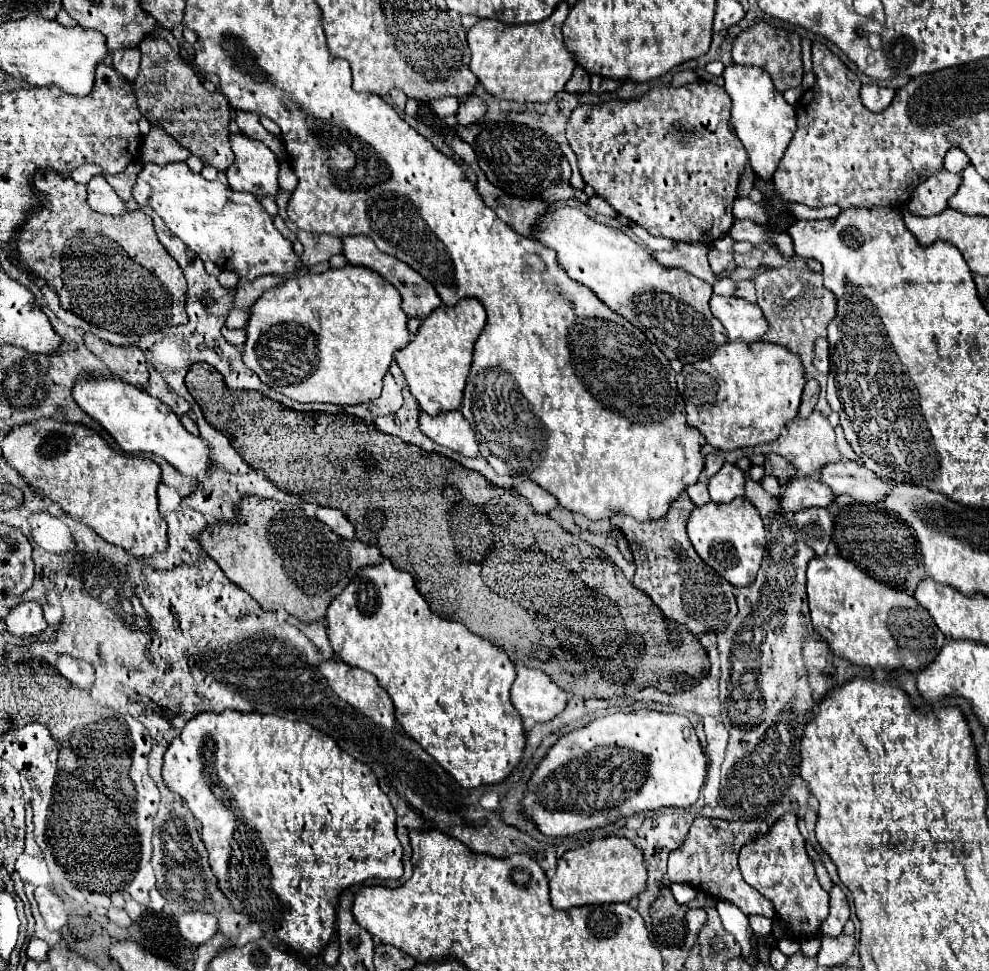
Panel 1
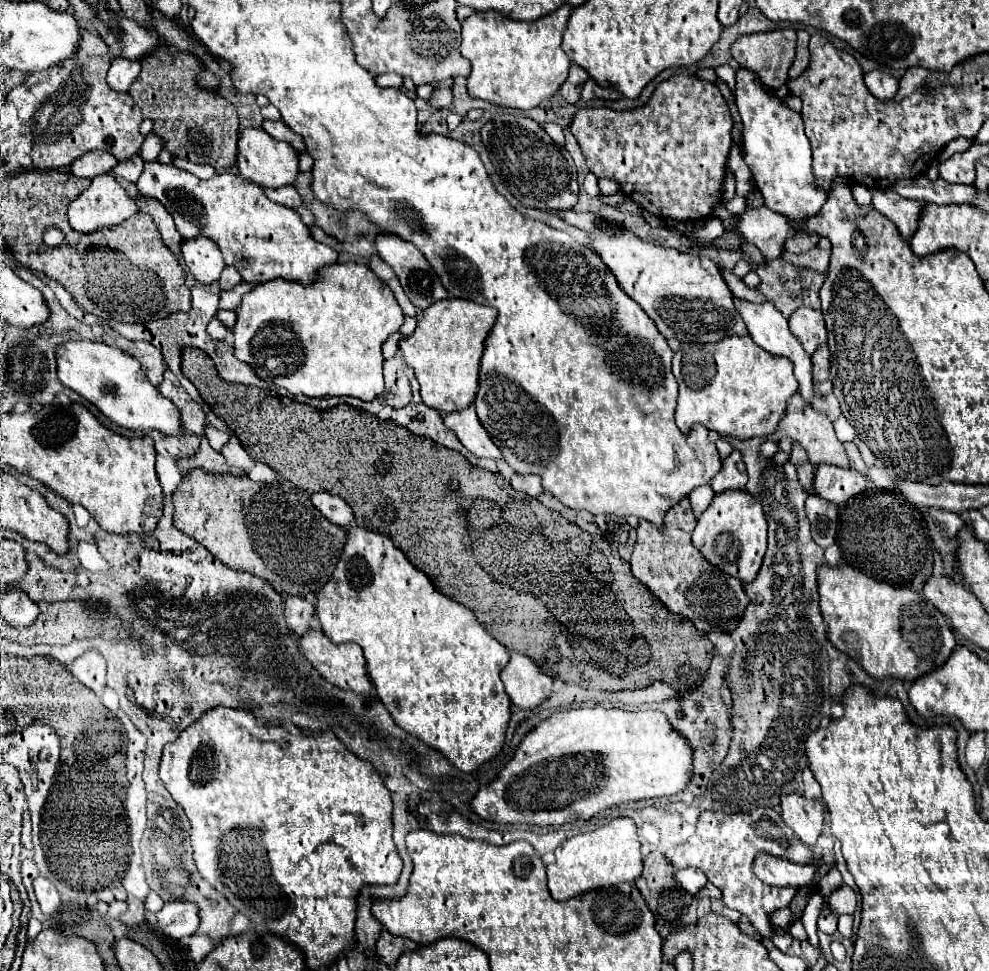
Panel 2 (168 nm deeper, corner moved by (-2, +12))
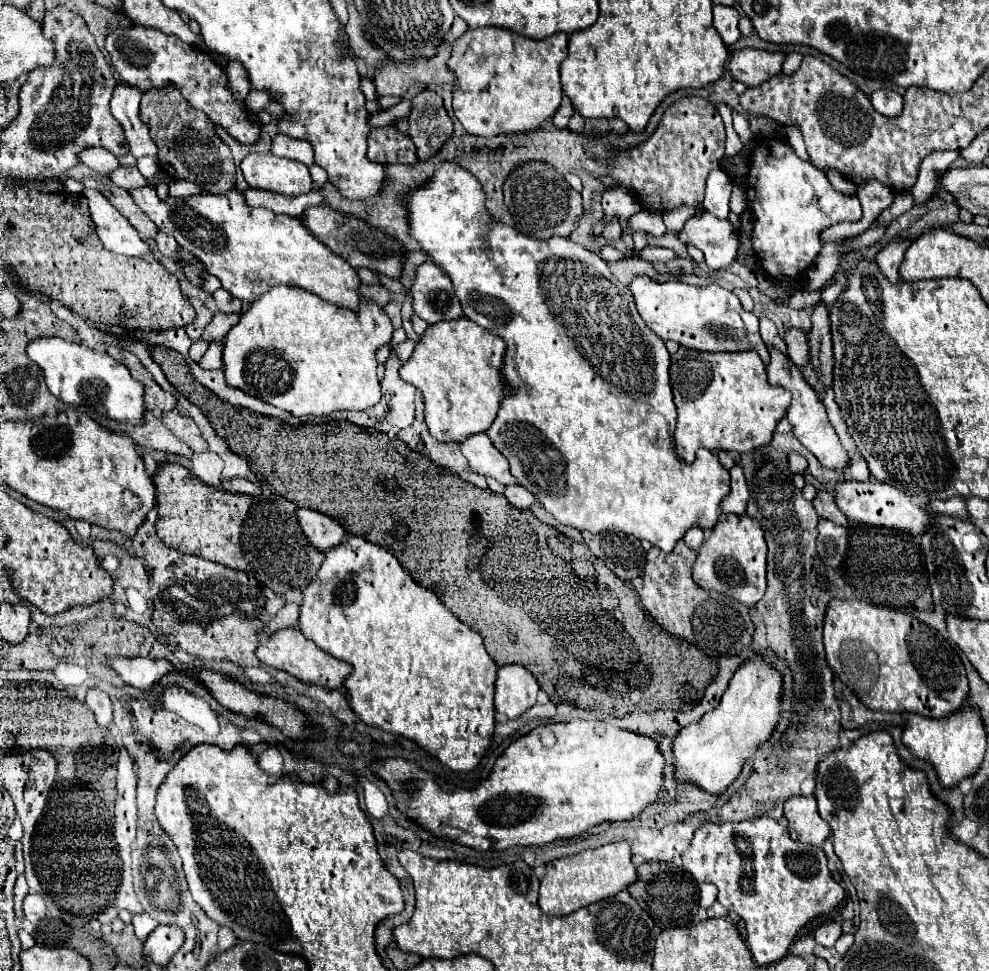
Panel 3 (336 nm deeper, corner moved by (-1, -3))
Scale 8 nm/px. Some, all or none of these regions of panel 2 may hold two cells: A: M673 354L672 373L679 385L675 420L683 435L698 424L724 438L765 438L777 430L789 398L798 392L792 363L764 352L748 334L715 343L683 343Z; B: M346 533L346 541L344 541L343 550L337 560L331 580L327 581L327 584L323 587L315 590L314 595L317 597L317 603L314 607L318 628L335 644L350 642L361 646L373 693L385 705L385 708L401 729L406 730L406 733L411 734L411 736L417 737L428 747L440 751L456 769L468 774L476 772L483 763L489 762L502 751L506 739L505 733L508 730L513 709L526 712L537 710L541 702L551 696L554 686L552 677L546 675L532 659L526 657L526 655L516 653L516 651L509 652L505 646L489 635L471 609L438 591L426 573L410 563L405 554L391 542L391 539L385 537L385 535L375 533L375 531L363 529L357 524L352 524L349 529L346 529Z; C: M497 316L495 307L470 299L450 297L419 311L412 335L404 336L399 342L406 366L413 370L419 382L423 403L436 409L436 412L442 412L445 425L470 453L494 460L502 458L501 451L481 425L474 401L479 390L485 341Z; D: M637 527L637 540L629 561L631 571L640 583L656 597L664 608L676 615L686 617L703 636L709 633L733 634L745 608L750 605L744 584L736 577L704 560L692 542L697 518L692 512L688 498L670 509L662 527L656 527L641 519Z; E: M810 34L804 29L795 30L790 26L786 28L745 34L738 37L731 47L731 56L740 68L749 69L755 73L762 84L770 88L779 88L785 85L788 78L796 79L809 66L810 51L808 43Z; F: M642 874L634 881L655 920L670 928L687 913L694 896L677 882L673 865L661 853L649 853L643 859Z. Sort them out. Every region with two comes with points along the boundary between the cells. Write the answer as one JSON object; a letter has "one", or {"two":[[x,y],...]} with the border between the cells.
{"A":"one","B":{"two":[[510,652],[507,661],[500,670],[499,677],[504,692],[508,696],[513,708]]},"C":{"two":[[473,406],[454,410],[443,415]]},"D":"one","E":{"two":[[796,30],[795,56],[790,64],[788,77]]},"F":"one"}

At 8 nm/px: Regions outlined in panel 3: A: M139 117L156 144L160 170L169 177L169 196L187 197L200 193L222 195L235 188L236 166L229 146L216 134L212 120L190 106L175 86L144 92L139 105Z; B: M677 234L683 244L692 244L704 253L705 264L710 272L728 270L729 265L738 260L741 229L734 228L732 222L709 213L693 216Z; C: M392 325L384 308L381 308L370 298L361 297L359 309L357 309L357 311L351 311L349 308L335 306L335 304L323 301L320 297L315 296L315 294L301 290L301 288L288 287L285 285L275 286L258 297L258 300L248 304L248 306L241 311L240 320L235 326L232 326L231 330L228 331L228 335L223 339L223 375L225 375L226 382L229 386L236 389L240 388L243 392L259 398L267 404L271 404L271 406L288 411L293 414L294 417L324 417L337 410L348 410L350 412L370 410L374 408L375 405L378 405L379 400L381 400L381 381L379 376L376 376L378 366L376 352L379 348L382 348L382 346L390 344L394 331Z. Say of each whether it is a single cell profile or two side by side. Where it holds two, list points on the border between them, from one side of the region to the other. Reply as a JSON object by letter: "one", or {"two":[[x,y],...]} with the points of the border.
{"A":{"two":[[169,179],[189,179],[197,183],[203,192]]},"B":"one","C":"one"}

